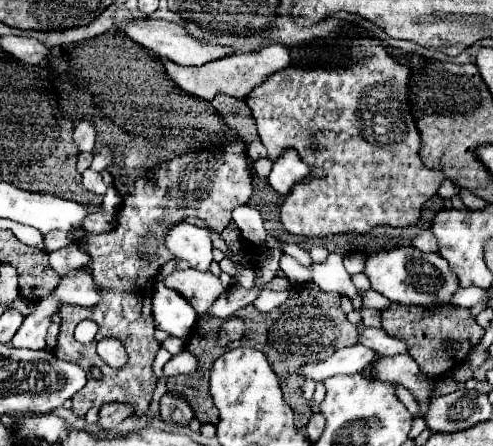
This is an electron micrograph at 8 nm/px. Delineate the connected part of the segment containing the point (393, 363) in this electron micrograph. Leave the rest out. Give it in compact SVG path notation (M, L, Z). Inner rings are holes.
M407 353L393 357L379 357L371 365L371 375L385 383L397 383L407 387L415 399L429 401L431 391L439 385L439 379L425 379L417 369L417 363Z

